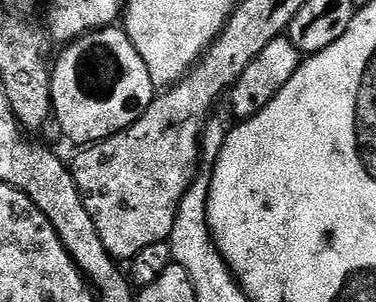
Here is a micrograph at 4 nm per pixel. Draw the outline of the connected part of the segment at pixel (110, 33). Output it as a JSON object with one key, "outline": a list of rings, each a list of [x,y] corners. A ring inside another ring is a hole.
{"outline":[[[110,25],[101,27],[98,31],[88,31],[80,35],[64,48],[57,63],[52,64],[51,97],[53,98],[53,115],[55,123],[61,126],[61,131],[77,145],[92,145],[103,139],[110,139],[115,133],[127,129],[151,105],[155,88],[151,81],[151,73],[147,73],[147,65],[143,65],[143,57],[139,57],[139,49],[131,45],[131,37],[120,26]]]}

